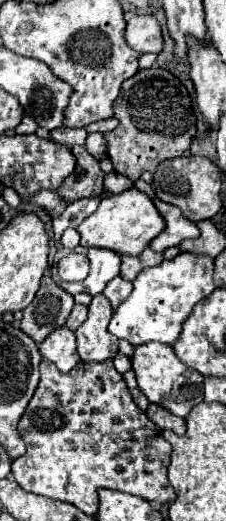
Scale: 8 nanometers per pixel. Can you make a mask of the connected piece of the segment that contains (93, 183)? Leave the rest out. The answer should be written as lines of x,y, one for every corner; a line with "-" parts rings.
72,146
72,154
76,156
76,172
70,174
68,180
56,190
56,194
66,202
72,204
80,198
96,198
104,194
104,172
94,156
88,154
84,146

